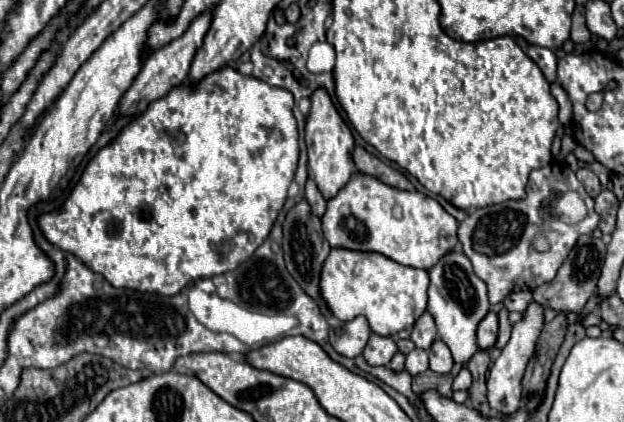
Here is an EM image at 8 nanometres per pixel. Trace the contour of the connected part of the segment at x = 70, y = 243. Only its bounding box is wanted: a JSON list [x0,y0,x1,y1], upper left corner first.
[39,67,299,295]

